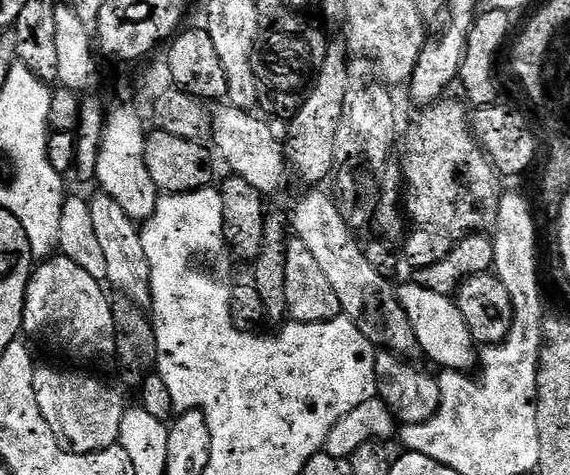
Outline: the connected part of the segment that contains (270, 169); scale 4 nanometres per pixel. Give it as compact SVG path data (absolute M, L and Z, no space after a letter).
M218 103L211 108L211 140L219 158L224 159L230 167L230 171L238 175L242 180L248 181L253 188L263 195L269 195L281 189L288 176L288 164L286 162L285 146L281 138L276 137L273 129L264 121L258 119L257 114L232 107L228 103Z

